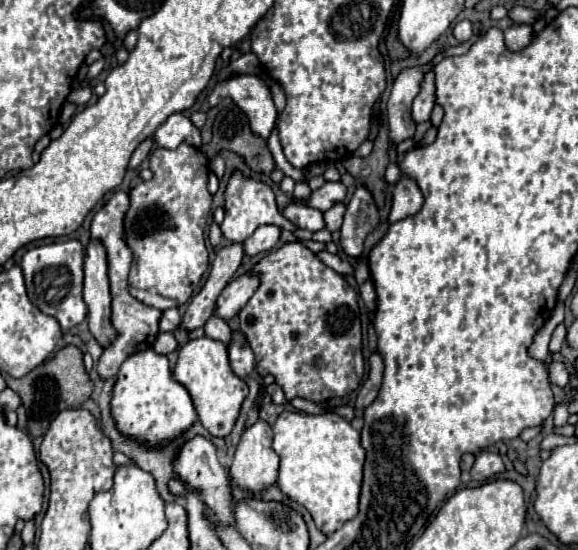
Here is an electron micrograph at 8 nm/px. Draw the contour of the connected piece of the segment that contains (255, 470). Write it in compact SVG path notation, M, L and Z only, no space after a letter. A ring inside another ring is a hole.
M256 421L242 433L230 467L230 479L254 495L276 483L278 455L272 449L272 427L266 421Z

